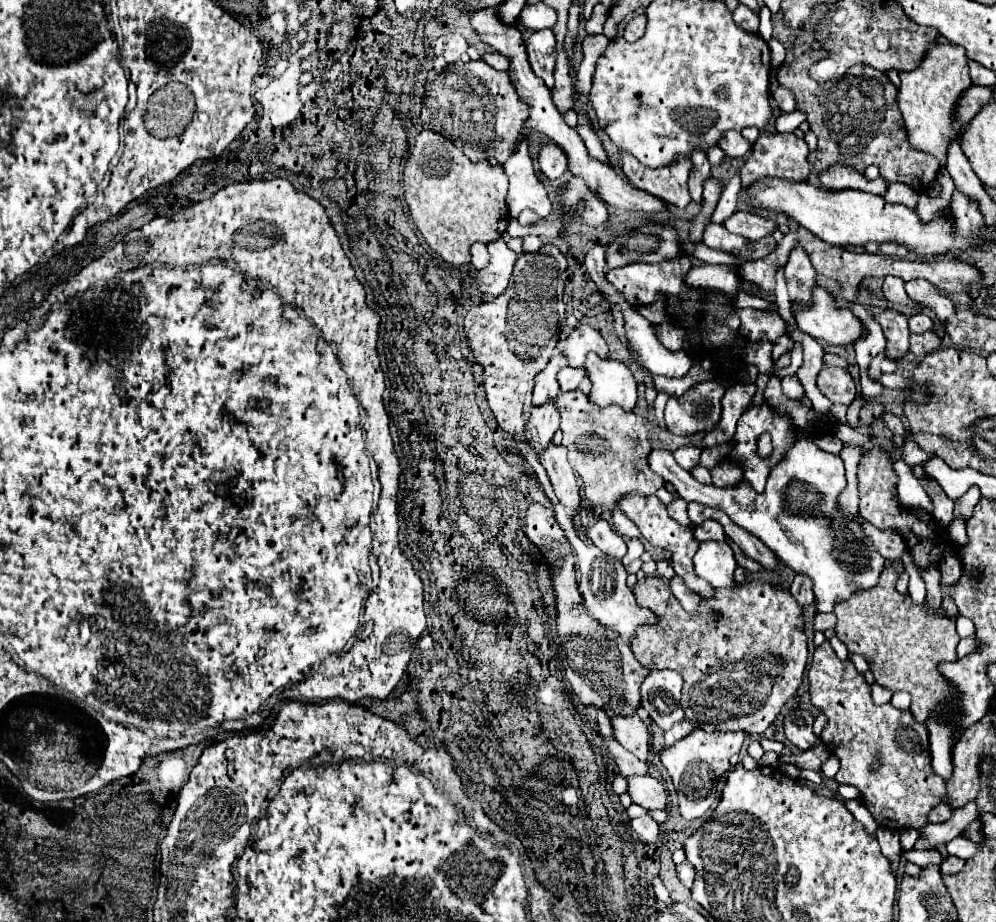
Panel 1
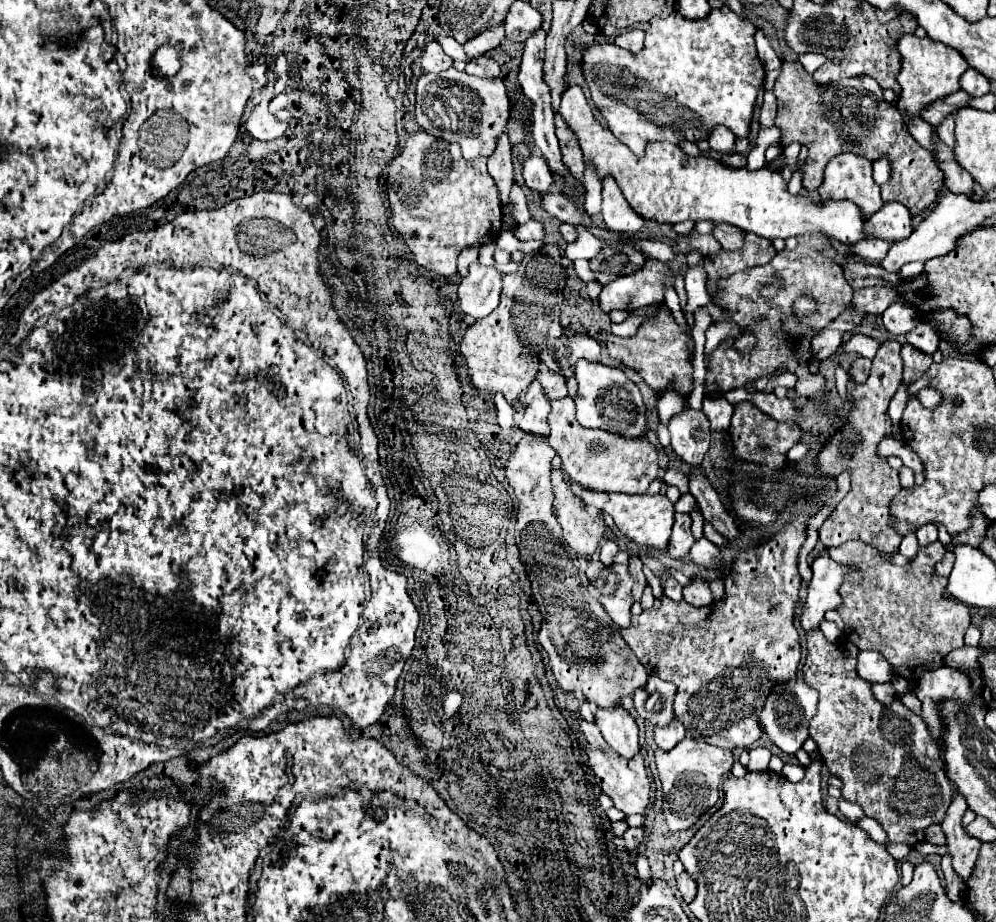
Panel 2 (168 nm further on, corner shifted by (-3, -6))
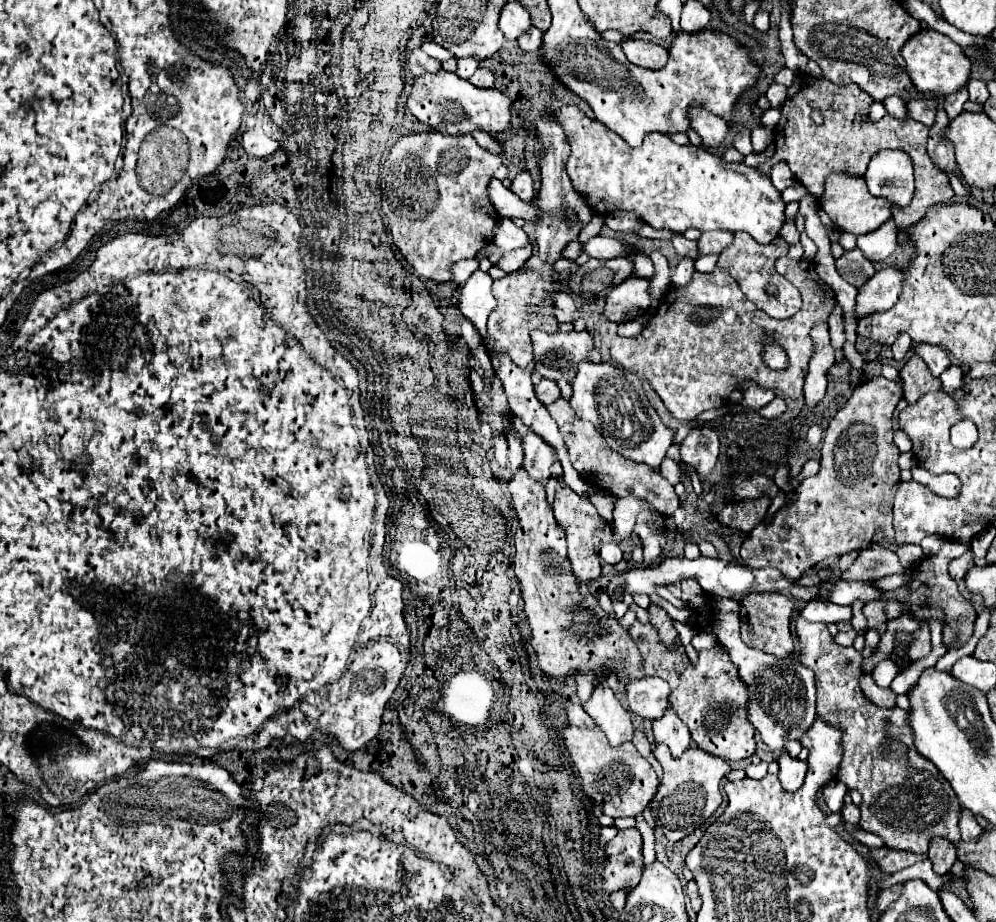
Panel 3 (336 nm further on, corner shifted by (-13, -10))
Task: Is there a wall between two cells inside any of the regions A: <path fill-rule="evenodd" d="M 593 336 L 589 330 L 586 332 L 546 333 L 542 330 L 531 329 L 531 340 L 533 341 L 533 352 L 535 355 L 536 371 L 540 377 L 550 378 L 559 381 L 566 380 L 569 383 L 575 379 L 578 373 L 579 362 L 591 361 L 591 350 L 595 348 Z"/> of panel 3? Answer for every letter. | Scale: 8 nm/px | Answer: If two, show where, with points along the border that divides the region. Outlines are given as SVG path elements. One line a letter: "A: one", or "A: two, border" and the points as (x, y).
A: one

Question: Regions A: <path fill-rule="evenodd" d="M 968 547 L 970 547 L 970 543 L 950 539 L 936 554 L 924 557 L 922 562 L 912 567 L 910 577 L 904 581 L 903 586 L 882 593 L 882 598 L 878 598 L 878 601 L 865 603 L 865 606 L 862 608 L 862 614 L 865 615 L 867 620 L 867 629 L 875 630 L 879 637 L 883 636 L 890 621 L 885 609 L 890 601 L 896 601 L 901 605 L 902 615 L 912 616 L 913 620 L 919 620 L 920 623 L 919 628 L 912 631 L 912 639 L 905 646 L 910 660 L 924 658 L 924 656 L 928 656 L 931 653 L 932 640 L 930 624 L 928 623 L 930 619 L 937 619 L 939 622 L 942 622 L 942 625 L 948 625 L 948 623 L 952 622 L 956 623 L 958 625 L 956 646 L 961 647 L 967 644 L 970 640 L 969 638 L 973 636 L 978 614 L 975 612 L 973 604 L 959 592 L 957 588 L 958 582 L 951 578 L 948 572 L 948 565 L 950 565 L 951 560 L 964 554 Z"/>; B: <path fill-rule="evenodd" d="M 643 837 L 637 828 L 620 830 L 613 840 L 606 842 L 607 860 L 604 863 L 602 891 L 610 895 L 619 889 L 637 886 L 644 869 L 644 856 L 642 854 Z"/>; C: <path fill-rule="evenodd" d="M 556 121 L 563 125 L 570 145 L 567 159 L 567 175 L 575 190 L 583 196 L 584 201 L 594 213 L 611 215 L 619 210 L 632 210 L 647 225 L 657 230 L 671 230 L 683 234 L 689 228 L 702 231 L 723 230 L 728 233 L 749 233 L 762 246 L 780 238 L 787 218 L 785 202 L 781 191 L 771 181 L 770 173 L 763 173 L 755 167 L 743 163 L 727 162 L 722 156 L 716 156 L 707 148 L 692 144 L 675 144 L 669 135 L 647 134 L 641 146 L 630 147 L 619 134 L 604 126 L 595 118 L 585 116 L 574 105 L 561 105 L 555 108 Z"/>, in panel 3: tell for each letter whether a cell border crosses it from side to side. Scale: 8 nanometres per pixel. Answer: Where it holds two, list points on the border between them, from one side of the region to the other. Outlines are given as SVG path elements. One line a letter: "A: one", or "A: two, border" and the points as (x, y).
A: one
B: one
C: one

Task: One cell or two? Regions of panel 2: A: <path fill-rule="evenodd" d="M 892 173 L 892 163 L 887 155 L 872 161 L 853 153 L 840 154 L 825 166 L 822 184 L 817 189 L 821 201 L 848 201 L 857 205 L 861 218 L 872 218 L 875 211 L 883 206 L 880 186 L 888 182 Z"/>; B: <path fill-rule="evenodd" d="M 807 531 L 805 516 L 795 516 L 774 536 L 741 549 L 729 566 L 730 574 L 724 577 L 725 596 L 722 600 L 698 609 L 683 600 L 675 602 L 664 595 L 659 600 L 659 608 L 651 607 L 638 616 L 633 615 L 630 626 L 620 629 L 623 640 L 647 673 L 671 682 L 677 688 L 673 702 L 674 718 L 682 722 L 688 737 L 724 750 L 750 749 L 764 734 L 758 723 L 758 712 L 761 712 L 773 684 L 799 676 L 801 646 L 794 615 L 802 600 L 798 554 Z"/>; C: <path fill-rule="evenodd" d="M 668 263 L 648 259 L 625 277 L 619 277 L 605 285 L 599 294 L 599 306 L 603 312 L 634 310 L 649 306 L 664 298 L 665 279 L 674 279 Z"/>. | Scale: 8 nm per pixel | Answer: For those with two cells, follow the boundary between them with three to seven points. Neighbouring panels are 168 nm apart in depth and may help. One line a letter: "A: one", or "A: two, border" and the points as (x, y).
A: two, border (872, 161), (871, 177), (879, 187)
B: one
C: one

